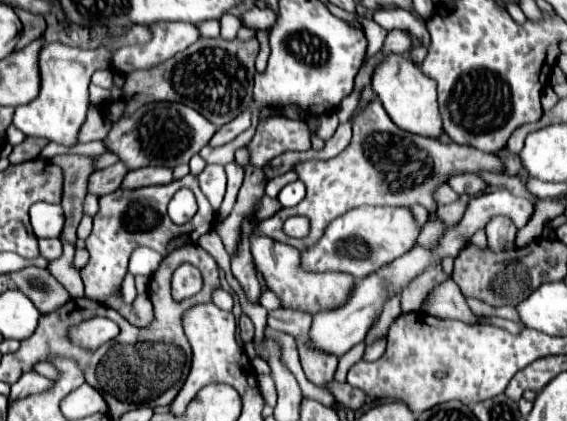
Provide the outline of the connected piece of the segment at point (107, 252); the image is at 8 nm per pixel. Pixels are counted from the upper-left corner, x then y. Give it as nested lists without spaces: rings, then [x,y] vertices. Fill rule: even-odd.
[[[188,174],[164,186],[148,186],[148,188],[134,188],[134,190],[118,188],[116,192],[102,196],[100,212],[94,216],[94,228],[90,238],[86,240],[86,250],[90,252],[90,260],[80,272],[84,288],[86,288],[86,298],[104,302],[104,298],[110,298],[120,290],[122,280],[128,272],[128,258],[134,248],[148,246],[156,250],[158,254],[168,256],[172,250],[186,246],[188,240],[184,240],[184,236],[190,236],[192,232],[194,232],[194,244],[196,244],[202,234],[214,228],[214,222],[216,222],[216,212],[212,210],[206,196],[200,192],[198,178],[194,174]],[[180,188],[194,190],[198,205],[194,220],[190,220],[184,226],[174,224],[166,212],[168,202]]]

